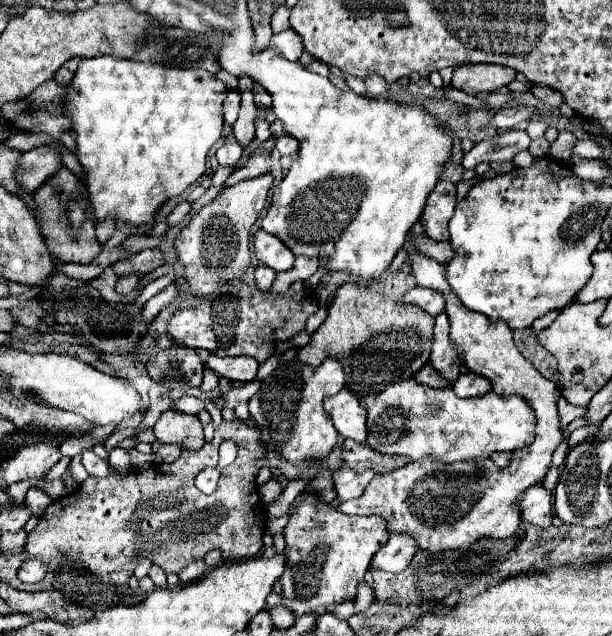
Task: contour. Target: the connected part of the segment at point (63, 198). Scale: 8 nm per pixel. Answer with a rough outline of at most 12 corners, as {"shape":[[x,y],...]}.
{"shape":[[60,168],[34,194],[42,236],[60,262],[90,264],[102,250],[96,222],[68,222],[84,184]]}

